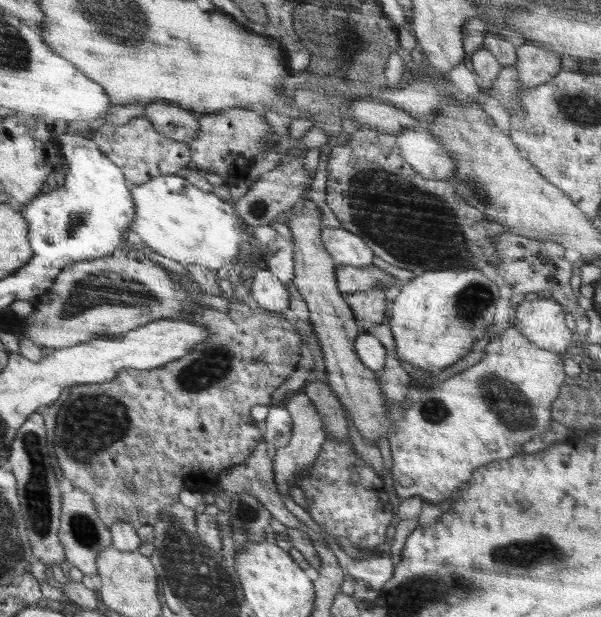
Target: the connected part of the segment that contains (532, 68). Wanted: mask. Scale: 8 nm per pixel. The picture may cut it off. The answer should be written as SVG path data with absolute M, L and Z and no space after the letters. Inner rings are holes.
M533 44L516 47L520 82L526 88L539 87L548 83L561 72L560 54L552 49L539 48Z

